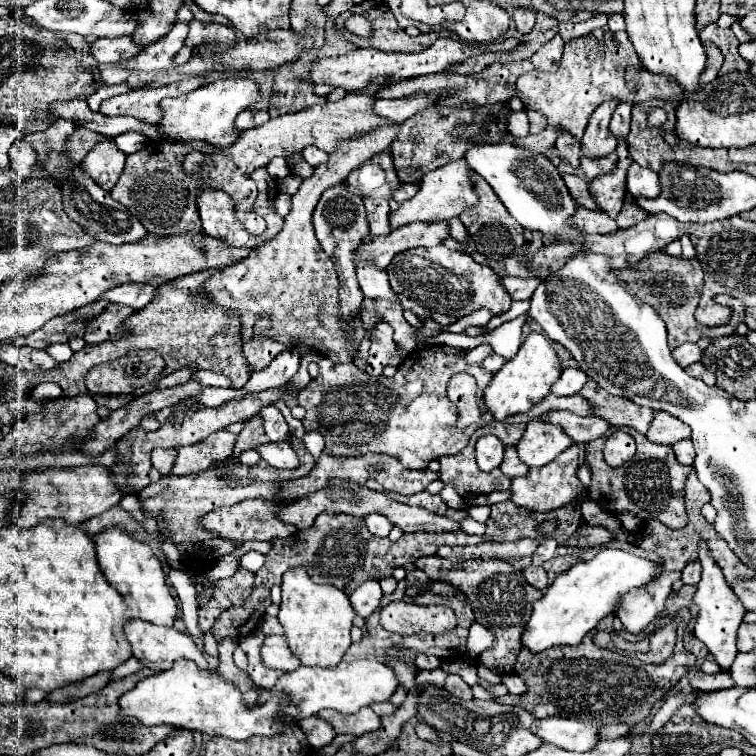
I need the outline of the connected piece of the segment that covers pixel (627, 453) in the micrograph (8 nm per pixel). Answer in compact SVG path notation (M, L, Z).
M614 431L604 445L604 459L609 459L612 467L622 467L636 453L634 439L624 431Z

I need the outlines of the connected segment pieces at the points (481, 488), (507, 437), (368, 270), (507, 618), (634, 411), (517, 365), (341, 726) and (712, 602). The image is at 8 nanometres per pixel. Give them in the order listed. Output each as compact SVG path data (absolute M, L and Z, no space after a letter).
M470 439L468 447L464 447L464 451L456 453L456 455L446 455L446 457L440 457L438 459L442 469L440 469L440 479L444 483L450 483L454 485L454 489L458 491L460 497L464 499L470 499L474 495L484 495L484 493L490 493L490 491L506 491L510 487L510 479L506 475L492 475L492 473L482 473L478 469L478 465L474 463L474 439Z
M496 421L494 425L486 425L484 429L486 429L488 433L494 433L496 437L502 439L504 445L508 445L508 443L518 443L518 441L520 441L520 437L524 435L526 425L506 425L506 423Z
M360 263L360 267L356 267L356 273L358 273L358 283L362 287L364 297L370 297L370 299L380 297L390 303L400 303L398 295L392 291L392 287L388 283L386 271L380 271L380 269L372 267L370 263Z
M428 555L416 559L414 565L434 581L442 579L456 585L470 599L476 621L494 633L494 643L488 651L480 655L480 661L498 675L510 673L522 649L522 633L530 619L532 603L542 599L542 593L524 579L522 571L516 571L510 563L504 563L500 559L470 559L462 563L452 563L438 555Z
M588 381L580 395L590 401L594 415L608 419L612 425L632 427L640 433L646 433L650 429L650 423L654 419L654 411L650 407L640 407L624 397L612 397L600 389L596 381Z
M532 331L524 339L518 355L514 359L506 361L504 367L492 377L492 381L488 383L488 387L484 391L484 401L496 419L504 419L506 415L530 411L530 407L536 401L540 401L542 397L548 395L548 387L560 377L562 369L564 369L562 359L554 351L550 339L540 331Z
M362 707L354 715L340 715L340 713L330 711L330 709L320 711L318 715L326 721L330 721L336 733L350 733L354 737L360 737L364 733L380 729L380 717L370 707Z
M704 543L700 545L700 559L702 559L702 579L700 579L700 583L696 587L696 593L692 597L692 605L696 605L696 609L698 609L694 635L710 649L716 663L724 671L728 671L734 657L736 657L736 653L738 653L736 651L736 631L738 631L738 627L742 623L744 607L742 607L740 599L736 597L736 593L728 587L720 567L708 555L708 549L704 547Z

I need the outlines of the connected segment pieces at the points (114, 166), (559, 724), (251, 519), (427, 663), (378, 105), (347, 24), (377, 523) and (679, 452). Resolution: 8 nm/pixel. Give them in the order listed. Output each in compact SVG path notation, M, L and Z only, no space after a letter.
M106 139L98 143L82 161L82 171L94 179L104 191L112 191L116 185L122 169L124 169L126 155L116 147L114 139Z
M560 717L538 719L532 727L532 733L536 733L546 743L578 753L592 751L600 741L598 727L576 719L560 719Z
M246 499L236 507L216 509L204 517L204 527L222 539L236 541L268 541L296 533L292 525L284 525L272 515L272 503L266 499Z
M416 653L416 665L420 667L420 669L436 669L436 667L440 667L440 659L438 657L434 657L434 655L424 655L424 653Z
M412 95L408 99L376 99L372 109L378 117L384 117L394 123L402 123L404 119L412 117L416 111L432 105L436 95Z
M352 15L352 17L348 17L348 19L344 21L344 29L348 29L350 33L354 33L354 35L358 35L358 37L372 37L372 33L374 33L372 23L370 23L366 17L362 17L362 15Z
M380 513L366 515L366 517L364 517L364 523L366 523L368 531L370 531L372 535L378 535L378 537L388 537L388 533L390 533L392 527L394 527L394 525L392 525L384 515L380 515Z
M690 439L672 445L672 449L674 449L674 453L676 453L676 459L678 459L682 465L692 465L696 453L694 453L694 445L692 445Z

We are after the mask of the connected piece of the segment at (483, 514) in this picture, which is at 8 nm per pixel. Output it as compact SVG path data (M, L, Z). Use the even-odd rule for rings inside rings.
M472 505L472 507L468 507L468 513L470 513L470 517L476 519L478 523L486 523L488 517L490 517L490 505L480 505L480 507Z

